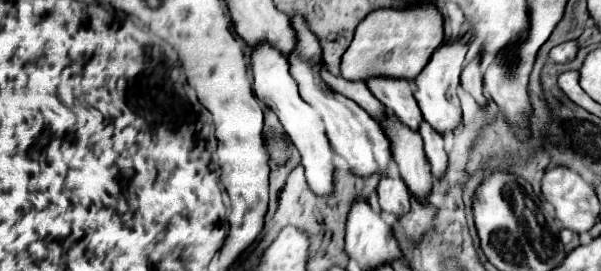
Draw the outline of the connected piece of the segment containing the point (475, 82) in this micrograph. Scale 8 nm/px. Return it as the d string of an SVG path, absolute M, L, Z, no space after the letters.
M471 62L461 74L461 88L469 92L479 106L487 106L487 98L483 96L483 78L479 62Z

